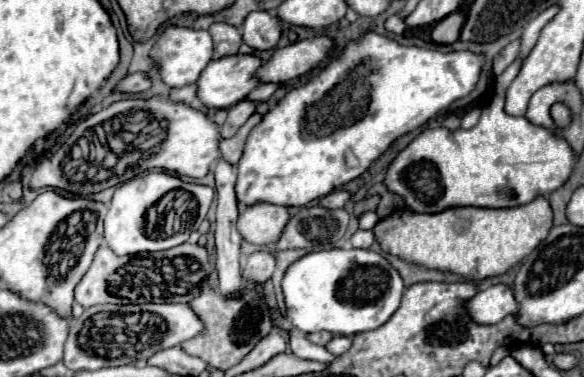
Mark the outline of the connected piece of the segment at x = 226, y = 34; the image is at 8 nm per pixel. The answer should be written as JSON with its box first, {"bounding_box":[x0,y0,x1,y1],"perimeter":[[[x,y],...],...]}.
{"bounding_box":[209,22,243,54],"perimeter":[[[217,22],[217,24],[213,24],[213,26],[209,28],[209,34],[211,34],[215,46],[221,44],[221,42],[229,42],[229,44],[231,44],[229,54],[237,54],[239,46],[243,44],[241,30],[235,28],[235,26],[231,26],[231,24],[225,24],[225,22]]]}

